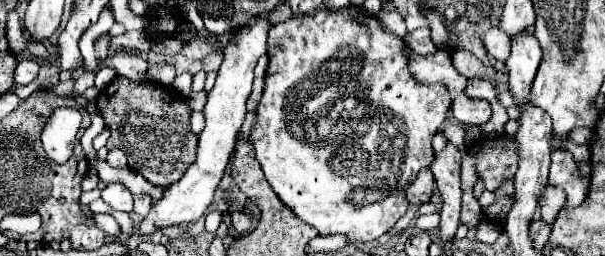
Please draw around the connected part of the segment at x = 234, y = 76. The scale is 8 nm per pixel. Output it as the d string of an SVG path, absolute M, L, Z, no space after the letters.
M253 19L247 27L243 27L235 41L231 41L223 51L223 63L219 67L219 75L215 81L215 87L209 93L207 105L203 109L205 113L205 129L199 135L199 147L197 147L197 159L195 163L185 171L183 179L169 185L163 191L163 197L151 205L151 213L137 225L137 233L141 237L153 235L155 231L191 225L205 217L209 205L213 203L213 193L225 173L225 167L231 159L237 133L245 119L245 101L253 87L253 67L261 55L267 53L267 33L269 33L267 19Z

